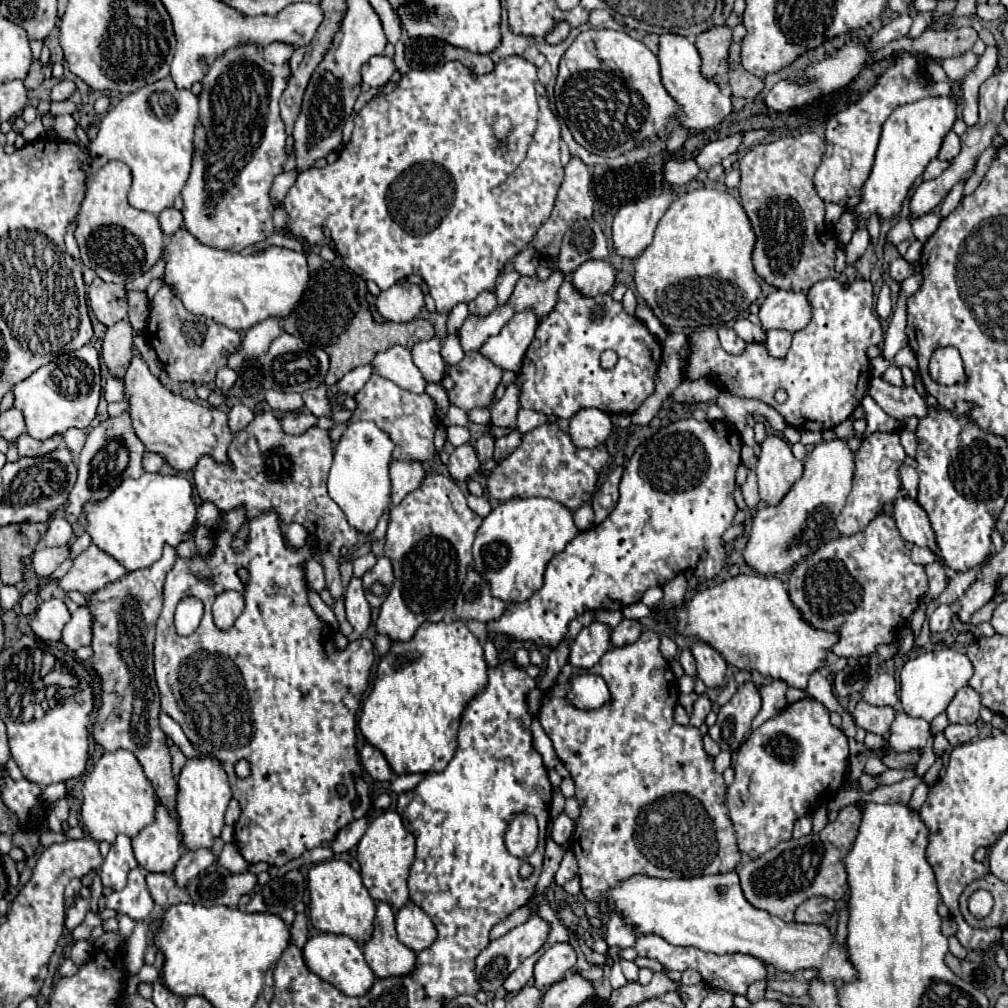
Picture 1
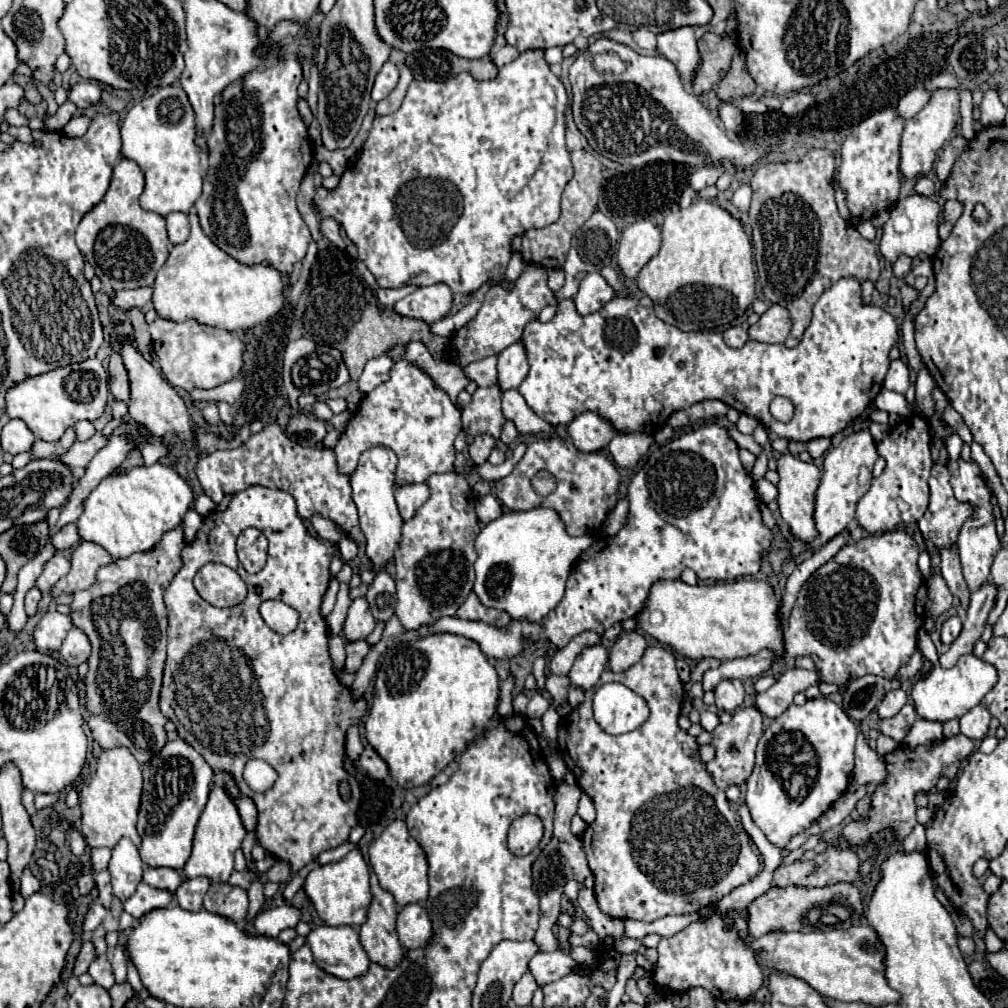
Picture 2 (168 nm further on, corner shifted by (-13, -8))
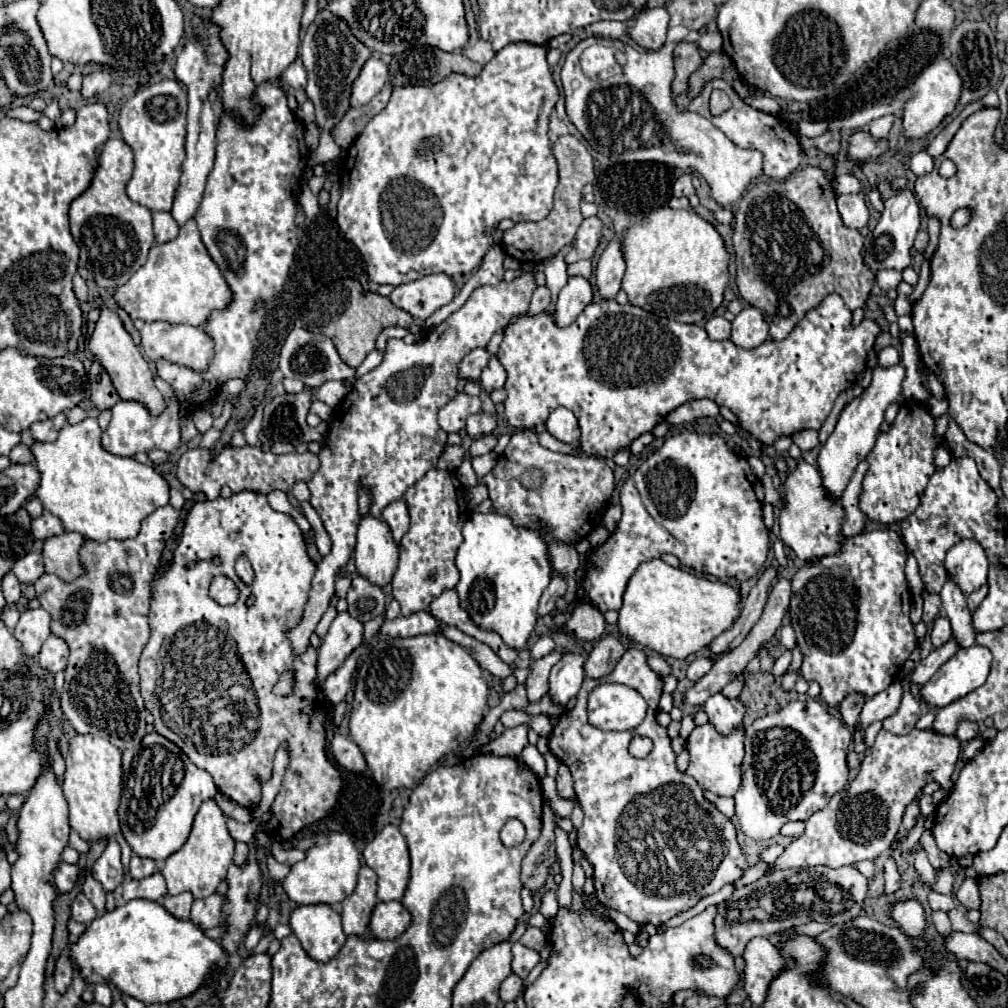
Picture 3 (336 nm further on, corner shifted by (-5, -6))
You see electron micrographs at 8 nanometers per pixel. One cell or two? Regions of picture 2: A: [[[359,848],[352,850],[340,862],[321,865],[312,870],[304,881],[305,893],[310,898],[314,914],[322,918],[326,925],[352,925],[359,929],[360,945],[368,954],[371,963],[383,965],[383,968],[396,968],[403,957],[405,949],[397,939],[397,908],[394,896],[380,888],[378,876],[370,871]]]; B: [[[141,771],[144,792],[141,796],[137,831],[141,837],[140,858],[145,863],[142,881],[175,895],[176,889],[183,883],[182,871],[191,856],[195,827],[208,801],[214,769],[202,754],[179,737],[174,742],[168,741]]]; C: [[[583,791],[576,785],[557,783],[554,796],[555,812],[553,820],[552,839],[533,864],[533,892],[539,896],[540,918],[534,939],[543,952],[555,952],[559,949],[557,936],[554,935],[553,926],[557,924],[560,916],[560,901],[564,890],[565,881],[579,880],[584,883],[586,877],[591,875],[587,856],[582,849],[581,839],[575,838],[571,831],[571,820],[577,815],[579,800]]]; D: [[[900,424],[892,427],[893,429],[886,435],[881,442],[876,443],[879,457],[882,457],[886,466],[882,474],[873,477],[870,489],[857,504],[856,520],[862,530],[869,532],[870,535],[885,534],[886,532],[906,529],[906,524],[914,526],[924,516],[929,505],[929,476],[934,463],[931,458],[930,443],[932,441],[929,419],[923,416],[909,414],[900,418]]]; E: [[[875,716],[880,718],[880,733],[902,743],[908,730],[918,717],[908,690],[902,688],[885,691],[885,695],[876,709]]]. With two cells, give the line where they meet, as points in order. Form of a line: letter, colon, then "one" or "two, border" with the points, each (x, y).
A: two, border (370, 871), (368, 873), (368, 882), (372, 898), (368, 905), (367, 915), (358, 928)
B: two, border (145, 865), (151, 867), (171, 867), (181, 872)
C: one
D: one
E: two, border (909, 702), (894, 715), (881, 719)

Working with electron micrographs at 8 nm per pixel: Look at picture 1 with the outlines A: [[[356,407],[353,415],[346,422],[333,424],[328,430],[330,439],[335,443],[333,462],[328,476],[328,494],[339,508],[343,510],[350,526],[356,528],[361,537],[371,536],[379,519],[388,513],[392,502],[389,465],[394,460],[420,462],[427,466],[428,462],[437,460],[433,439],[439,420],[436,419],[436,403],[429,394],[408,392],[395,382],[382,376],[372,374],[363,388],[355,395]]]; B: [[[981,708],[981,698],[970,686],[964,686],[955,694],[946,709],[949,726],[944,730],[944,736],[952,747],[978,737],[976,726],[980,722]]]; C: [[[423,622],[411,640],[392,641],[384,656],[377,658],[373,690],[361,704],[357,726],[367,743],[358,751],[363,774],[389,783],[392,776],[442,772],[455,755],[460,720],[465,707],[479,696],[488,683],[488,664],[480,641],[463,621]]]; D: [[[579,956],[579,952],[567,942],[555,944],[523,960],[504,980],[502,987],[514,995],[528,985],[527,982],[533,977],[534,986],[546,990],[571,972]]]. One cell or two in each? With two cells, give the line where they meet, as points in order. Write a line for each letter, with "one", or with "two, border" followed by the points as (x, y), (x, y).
A: two, border (335, 444), (353, 421), (371, 420), (388, 435), (394, 445), (391, 452), (392, 460)
B: two, border (949, 723), (972, 723), (976, 725)
C: two, border (367, 743), (373, 745), (382, 754), (394, 774)
D: two, border (541, 952), (532, 967), (532, 976)

